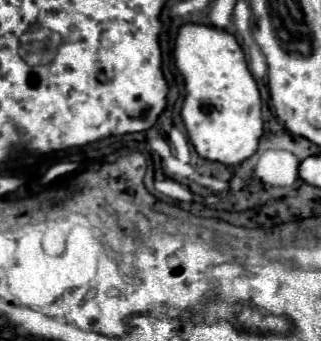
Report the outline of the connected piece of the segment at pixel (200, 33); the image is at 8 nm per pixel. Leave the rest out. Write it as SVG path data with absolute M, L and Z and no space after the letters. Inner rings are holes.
M185 24L181 26L175 40L175 64L177 70L183 74L187 86L187 98L181 110L181 118L185 122L187 136L195 152L205 160L219 162L225 166L237 166L245 162L257 150L259 138L263 134L263 118L261 118L261 96L259 96L257 82L253 80L247 68L245 54L237 44L235 36L211 26Z

